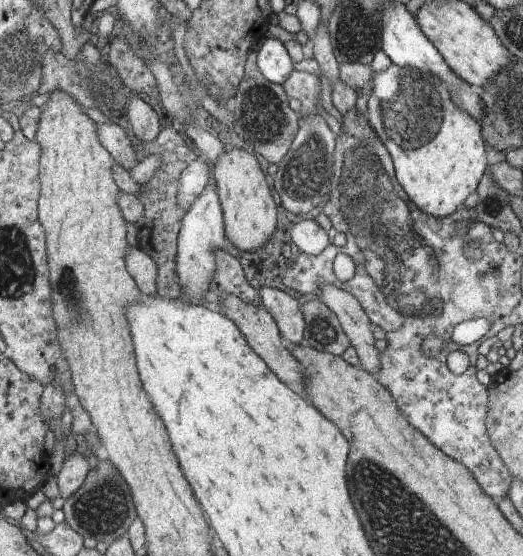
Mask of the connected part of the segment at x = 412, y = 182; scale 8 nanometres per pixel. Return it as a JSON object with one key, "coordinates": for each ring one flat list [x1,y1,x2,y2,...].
{"coordinates":[[391,63,384,71,372,71,371,86,372,93,367,102,368,123,394,157,402,188,419,209,433,217,447,217,460,209,465,199,478,188,479,179,485,176,487,153,483,147,480,123,455,102,451,87,438,74]]}

